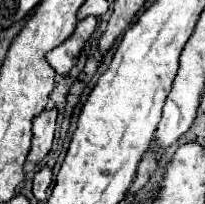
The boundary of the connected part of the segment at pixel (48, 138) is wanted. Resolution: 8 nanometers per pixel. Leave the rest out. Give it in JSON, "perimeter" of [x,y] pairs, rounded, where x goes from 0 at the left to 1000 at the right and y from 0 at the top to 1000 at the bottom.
{"perimeter":[[[268,525],[249,544],[210,544],[190,574],[161,583],[161,711],[132,760],[132,789],[200,799],[210,770],[249,740],[268,662],[268,583],[278,583]]]}

